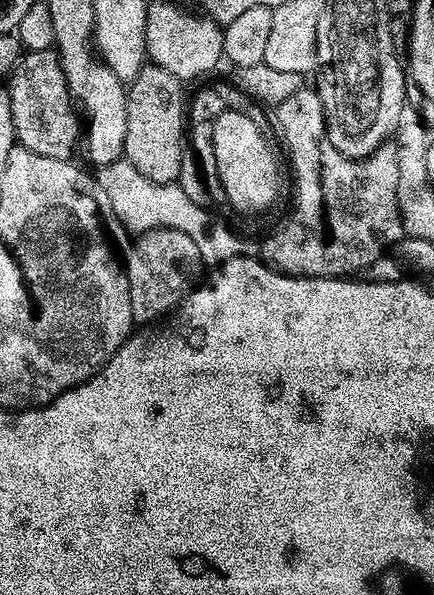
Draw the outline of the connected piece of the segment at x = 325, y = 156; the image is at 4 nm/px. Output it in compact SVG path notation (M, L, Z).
M306 86L295 90L291 98L279 102L275 110L275 132L289 151L293 163L293 180L297 183L297 193L293 196L293 213L285 220L282 228L277 228L261 244L260 259L270 268L285 276L335 276L349 278L364 273L376 260L386 255L392 246L400 245L406 235L401 221L397 183L399 182L399 154L393 142L380 144L363 160L351 160L339 154L327 138L323 102L316 87Z

